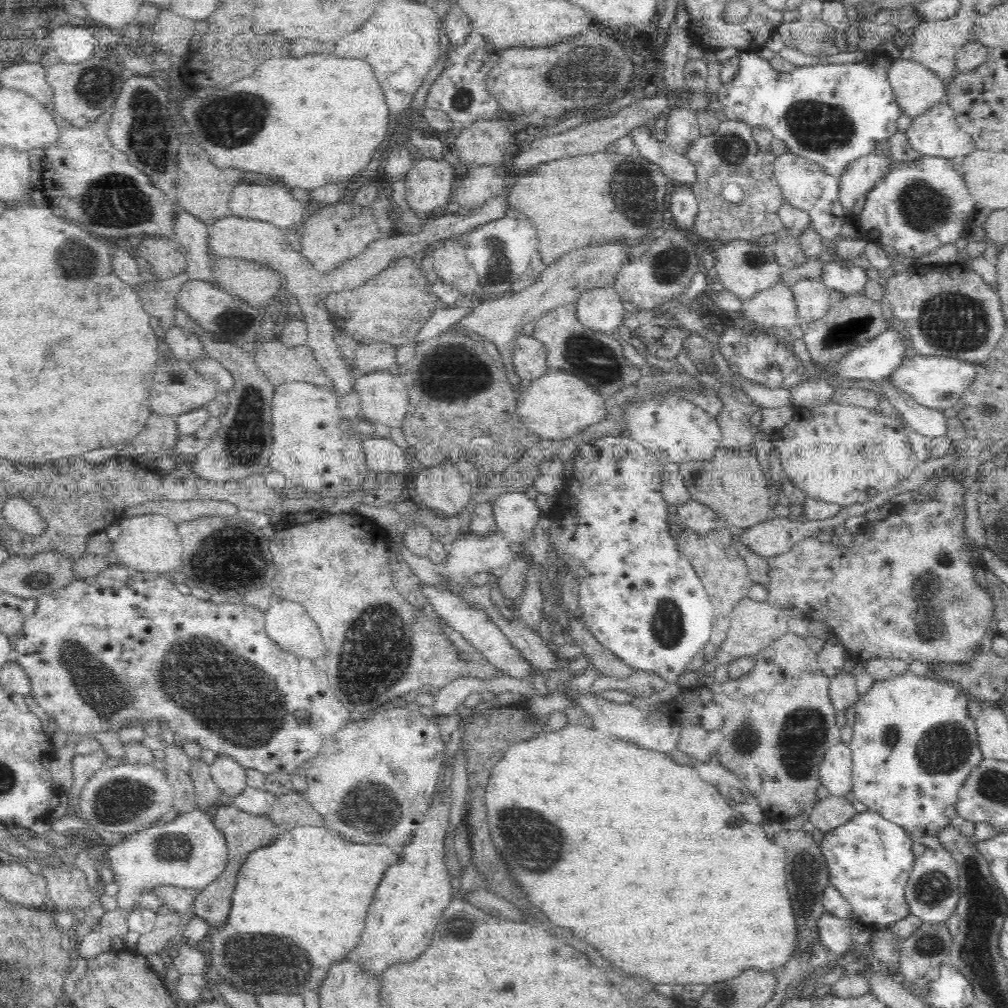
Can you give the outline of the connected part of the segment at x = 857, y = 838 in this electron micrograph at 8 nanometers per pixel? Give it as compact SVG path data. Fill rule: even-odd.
M868 809L856 813L849 821L824 834L820 848L828 863L830 885L851 904L853 910L851 918L886 927L910 914L904 894L915 860L912 844L913 836L904 827Z

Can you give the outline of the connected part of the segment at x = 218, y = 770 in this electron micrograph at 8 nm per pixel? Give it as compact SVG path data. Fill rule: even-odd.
M216 754L214 762L209 765L212 780L219 786L219 789L228 796L238 796L247 787L245 768L240 766L233 758L225 754Z

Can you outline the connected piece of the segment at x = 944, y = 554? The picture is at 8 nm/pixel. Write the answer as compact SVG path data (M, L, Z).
M942 470L944 480L939 483L936 490L928 490L926 484L920 486L917 489L917 494L924 493L934 497L936 500L930 500L929 502L906 503L904 508L898 509L898 512L894 512L896 516L900 516L900 520L892 514L890 520L886 522L886 532L876 532L876 534L859 534L858 538L854 539L850 546L844 547L841 544L837 546L832 545L831 542L821 543L817 538L806 538L797 542L790 550L785 553L767 558L769 566L768 574L770 575L770 582L766 586L766 599L765 601L773 607L779 609L793 609L799 608L803 612L806 618L809 618L814 623L826 624L832 635L840 639L840 643L846 647L848 654L850 654L853 661L868 662L874 658L894 658L904 660L907 663L914 662L914 660L920 660L928 665L933 665L939 662L945 662L949 664L955 664L959 669L963 670L970 659L978 656L978 652L981 647L981 640L986 630L990 629L990 626L994 625L994 604L991 594L978 585L974 581L974 565L980 565L981 549L978 545L970 543L966 532L964 532L964 522L966 519L966 513L964 512L964 495L967 488L963 486L962 480L956 477L949 470Z

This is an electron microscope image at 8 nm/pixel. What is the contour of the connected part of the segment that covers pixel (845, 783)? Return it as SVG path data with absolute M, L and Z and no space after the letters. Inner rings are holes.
M842 742L830 748L822 759L820 766L820 784L823 784L830 795L844 797L853 790L852 750Z

